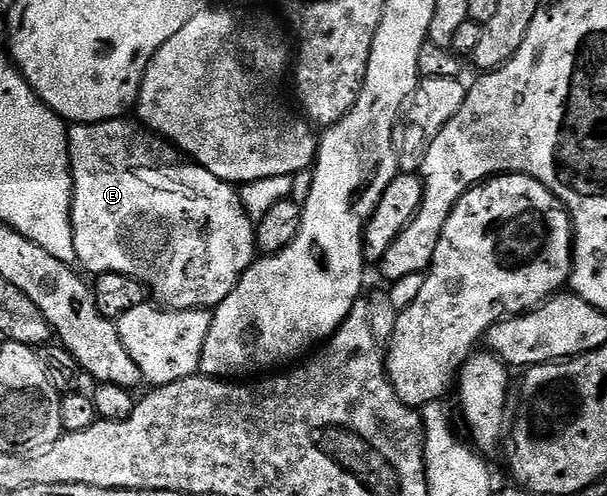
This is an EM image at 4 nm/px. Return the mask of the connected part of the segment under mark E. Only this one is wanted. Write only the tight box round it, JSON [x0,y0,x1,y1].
[68,117,258,311]

